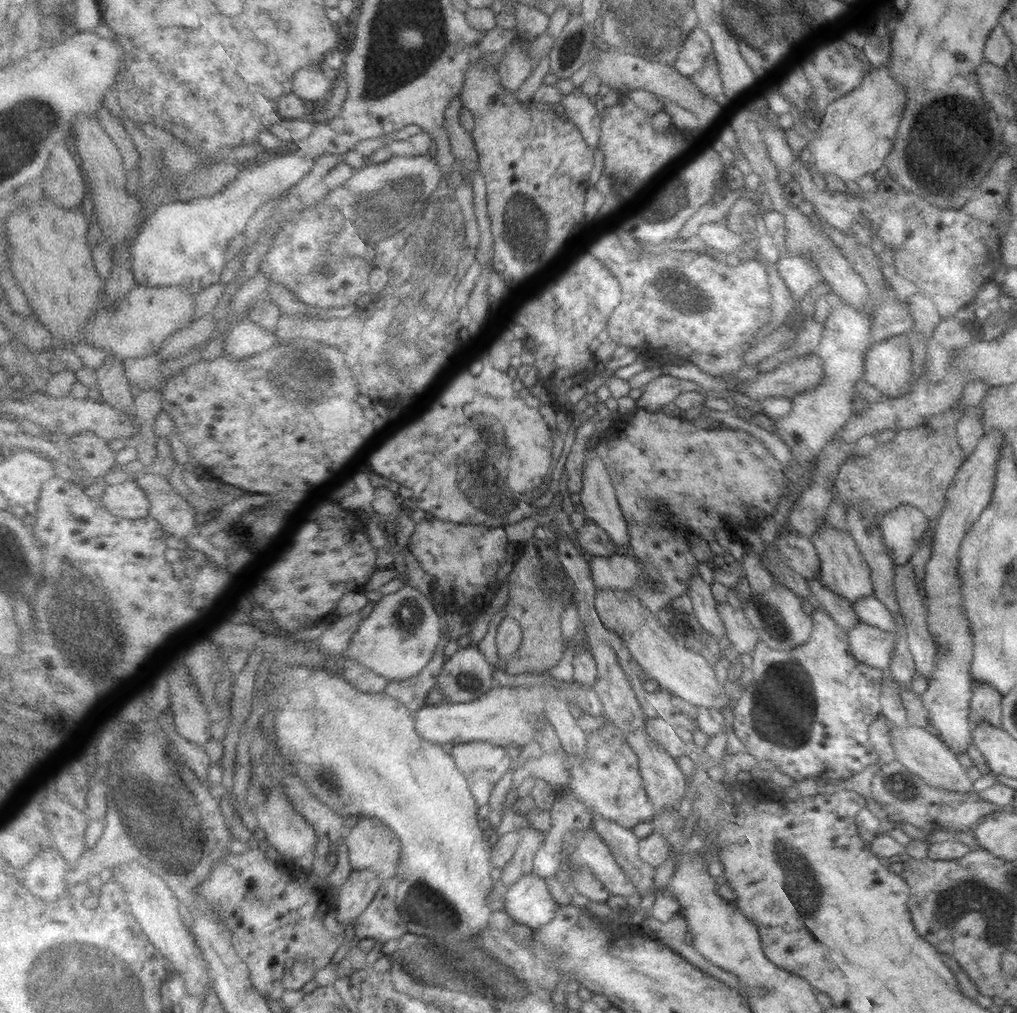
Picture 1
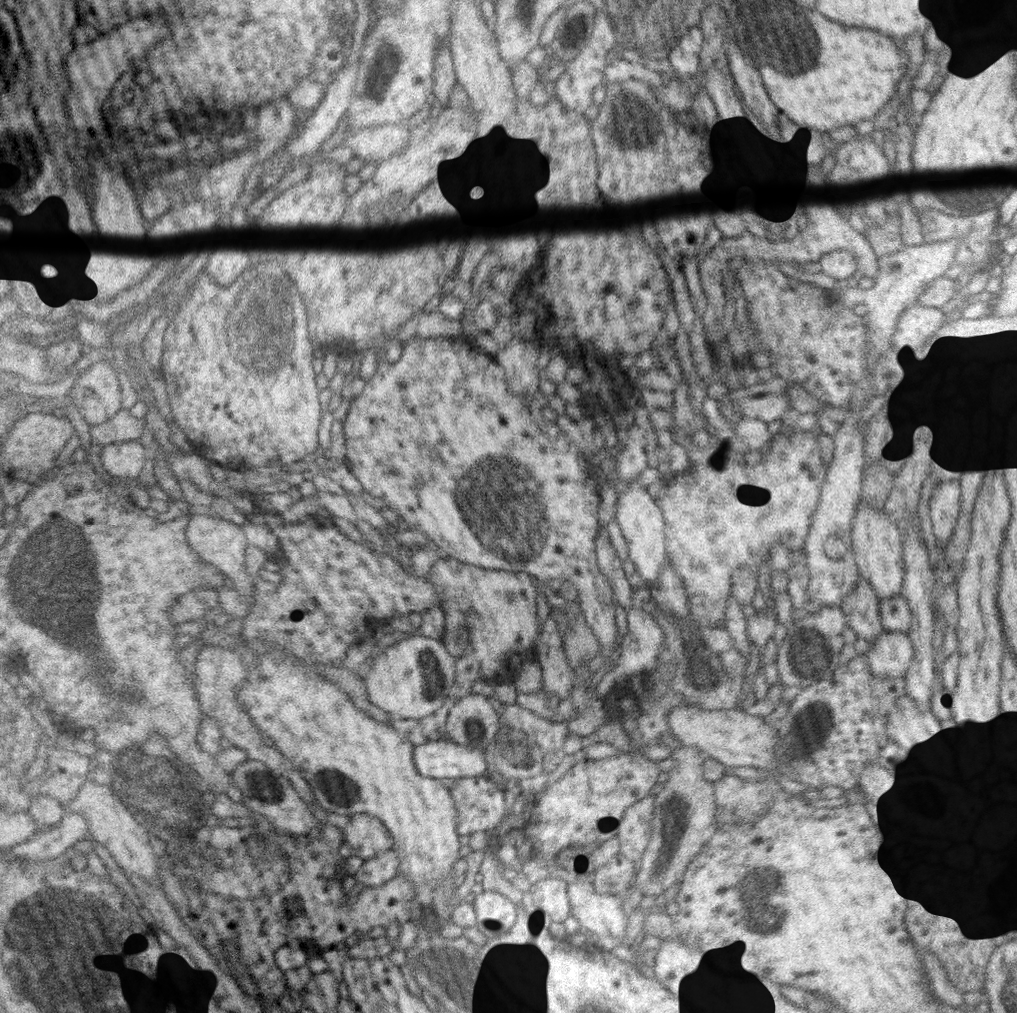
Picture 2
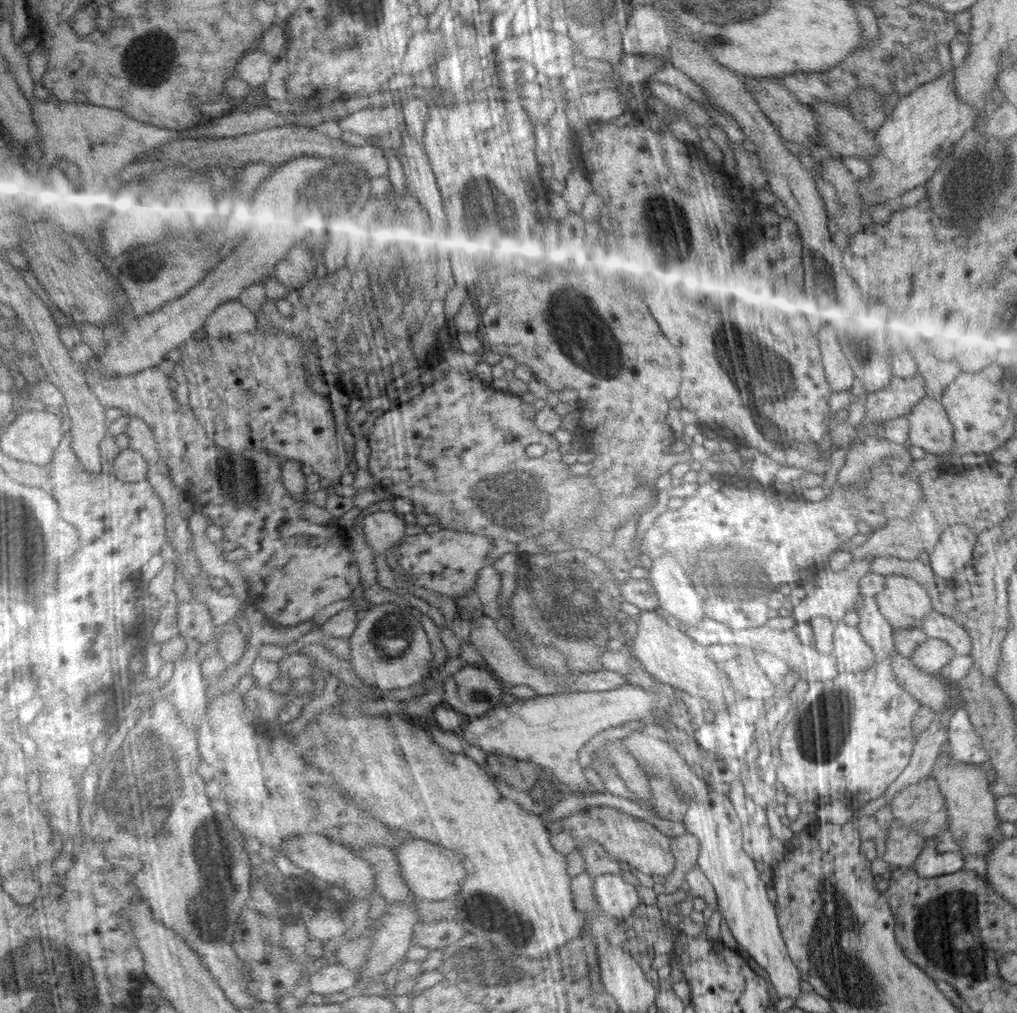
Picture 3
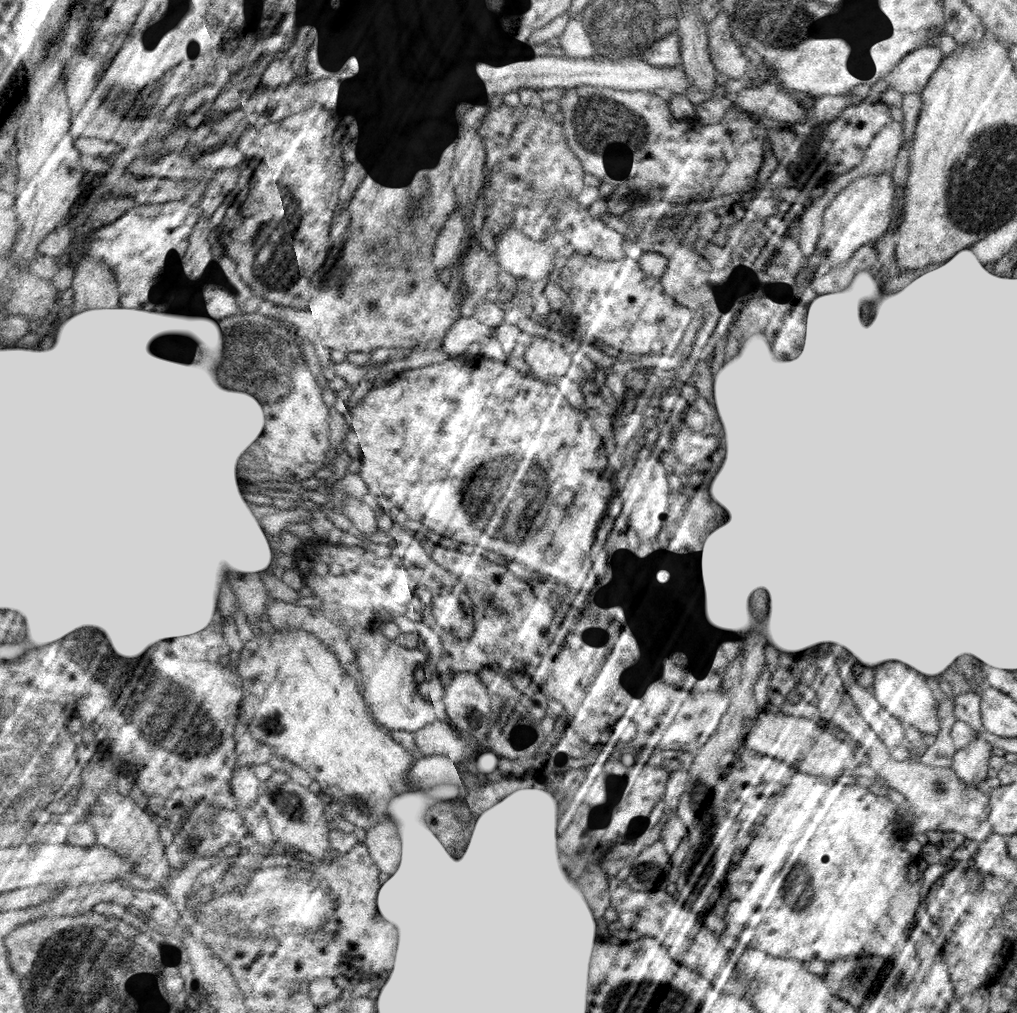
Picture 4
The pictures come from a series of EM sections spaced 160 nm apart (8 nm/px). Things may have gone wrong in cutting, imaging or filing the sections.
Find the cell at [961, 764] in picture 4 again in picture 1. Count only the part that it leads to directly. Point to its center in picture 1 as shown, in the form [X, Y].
[947, 701]

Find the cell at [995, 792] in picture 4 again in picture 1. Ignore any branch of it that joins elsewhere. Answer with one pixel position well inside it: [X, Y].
[1001, 834]

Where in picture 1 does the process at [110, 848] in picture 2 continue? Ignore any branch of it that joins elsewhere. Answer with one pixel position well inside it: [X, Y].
[151, 898]

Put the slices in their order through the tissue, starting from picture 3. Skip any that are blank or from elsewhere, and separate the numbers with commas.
3, 1, 2, 4

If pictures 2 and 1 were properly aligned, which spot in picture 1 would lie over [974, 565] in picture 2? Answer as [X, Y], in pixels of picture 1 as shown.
[934, 571]

